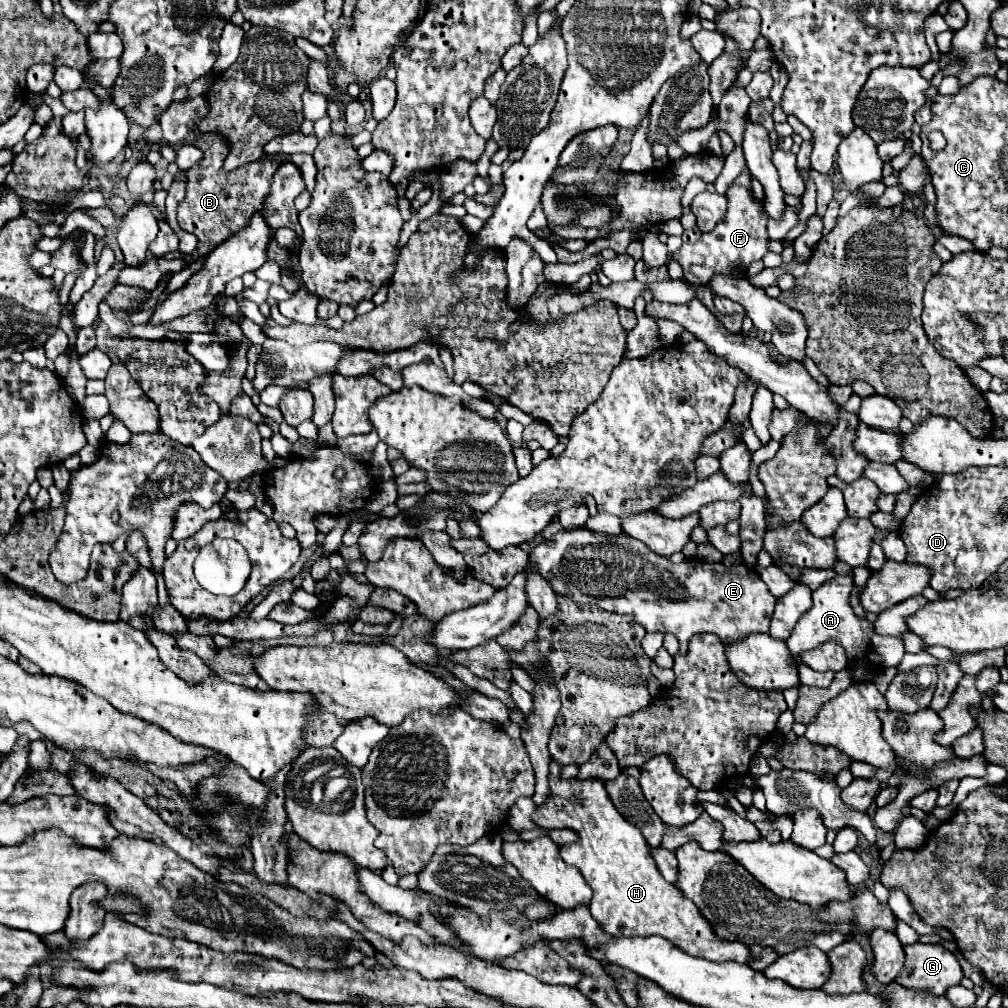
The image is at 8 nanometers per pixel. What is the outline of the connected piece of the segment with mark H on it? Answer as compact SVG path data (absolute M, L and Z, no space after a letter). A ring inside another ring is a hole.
M550 762L550 796L544 806L538 806L532 814L532 822L538 828L568 828L578 834L578 842L562 844L560 858L580 870L588 886L594 890L590 902L590 914L612 936L652 936L660 934L674 946L690 956L698 956L710 962L750 962L750 950L738 942L726 942L712 934L712 926L700 918L694 902L680 898L674 884L666 882L656 862L650 856L650 848L644 842L642 832L624 820L614 808L604 790L600 778L562 778L562 764Z

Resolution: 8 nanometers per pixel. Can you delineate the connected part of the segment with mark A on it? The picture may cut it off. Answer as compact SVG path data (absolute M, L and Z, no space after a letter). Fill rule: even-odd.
M834 576L832 580L824 582L818 590L812 592L812 608L800 618L796 628L792 630L792 636L786 640L786 646L794 660L810 648L816 648L824 642L838 642L848 652L850 664L866 664L872 668L888 668L898 666L904 656L904 644L900 638L882 638L874 632L874 626L868 620L858 618L850 608L850 592L852 592L852 576ZM876 650L876 652L870 652ZM800 652L800 654L798 654ZM880 664L880 666L878 666Z

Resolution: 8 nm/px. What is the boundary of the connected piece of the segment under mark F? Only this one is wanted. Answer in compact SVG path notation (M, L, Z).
M744 170L738 174L738 178L730 184L726 192L728 212L724 220L720 220L712 232L702 234L698 242L682 244L682 248L674 254L674 260L682 266L688 282L706 284L714 274L730 274L732 264L742 262L744 266L748 266L754 260L762 260L762 256L768 252L768 234L766 234L768 216L764 212L762 202L756 200L750 190L752 190L752 174Z

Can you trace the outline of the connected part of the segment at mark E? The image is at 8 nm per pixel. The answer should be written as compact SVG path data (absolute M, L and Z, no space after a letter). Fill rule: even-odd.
M562 530L548 542L540 542L530 552L530 564L534 564L544 578L552 584L552 590L572 598L576 604L596 604L602 610L616 614L630 614L646 628L646 632L670 632L680 640L680 654L688 652L688 642L694 634L712 632L722 642L740 640L752 632L768 632L776 598L770 594L756 570L738 564L708 564L704 560L688 558L682 564L672 564L668 558L652 554L642 542L628 538L626 534L604 536L590 530Z

